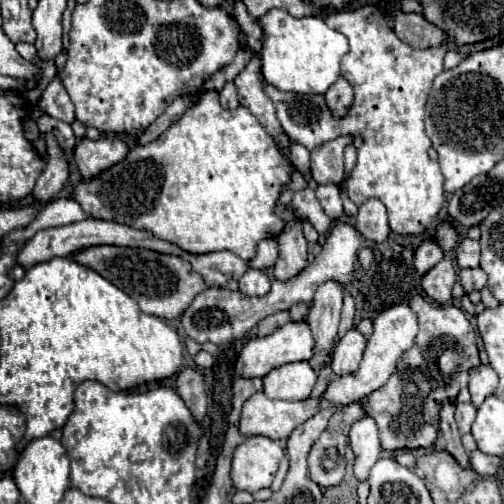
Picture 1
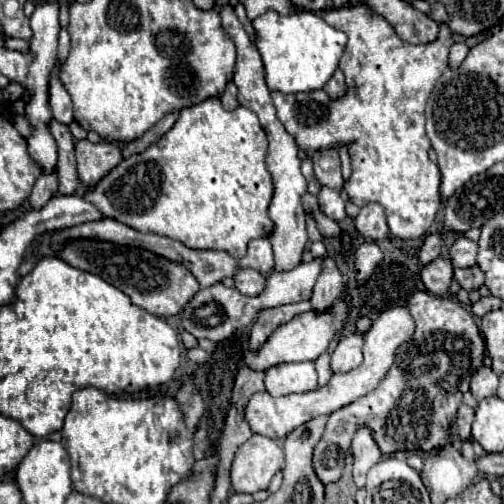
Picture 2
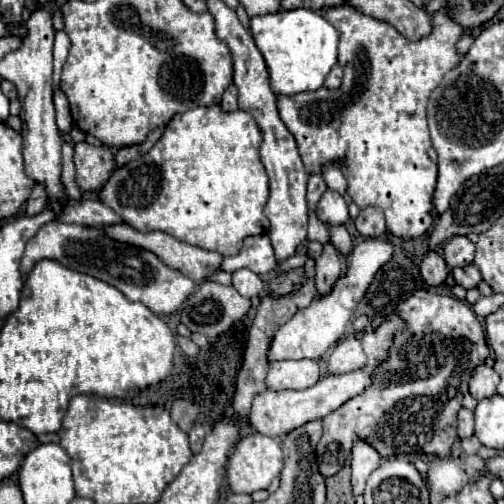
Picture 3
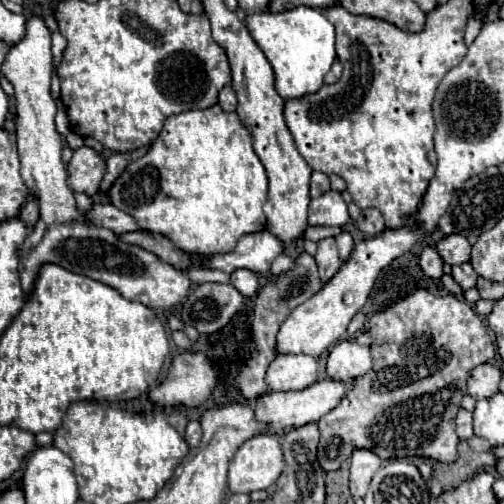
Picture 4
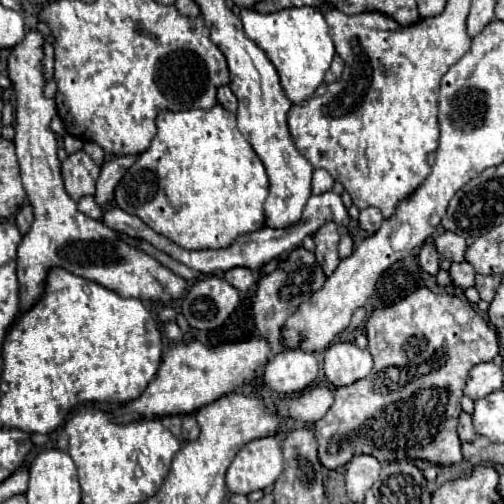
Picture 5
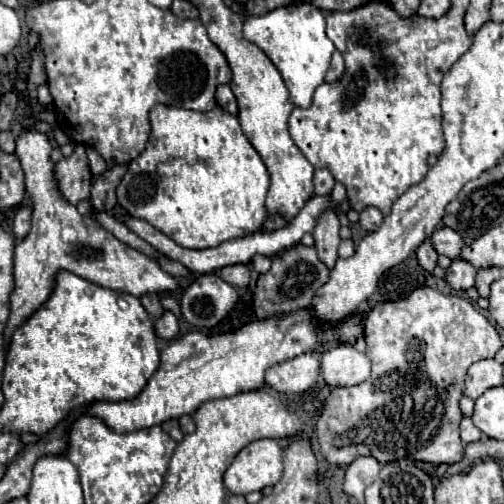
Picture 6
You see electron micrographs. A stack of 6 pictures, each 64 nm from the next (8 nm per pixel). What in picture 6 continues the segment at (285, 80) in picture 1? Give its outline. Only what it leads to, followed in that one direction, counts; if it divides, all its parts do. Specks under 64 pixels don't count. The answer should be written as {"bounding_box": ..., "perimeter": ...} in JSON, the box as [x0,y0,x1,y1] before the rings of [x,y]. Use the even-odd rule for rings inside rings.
{"bounding_box":[244,2,336,108],"perimeter":[[[302,2],[276,8],[264,16],[244,16],[244,38],[256,44],[278,68],[290,92],[290,102],[300,108],[312,104],[314,90],[324,82],[332,52],[336,50],[326,36],[326,20],[320,8]]]}

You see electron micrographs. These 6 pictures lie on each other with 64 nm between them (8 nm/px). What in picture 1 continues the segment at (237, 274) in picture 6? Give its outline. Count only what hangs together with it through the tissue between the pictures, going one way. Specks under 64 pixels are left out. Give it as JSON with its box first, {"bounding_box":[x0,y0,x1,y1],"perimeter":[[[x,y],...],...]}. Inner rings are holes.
{"bounding_box":[238,268,272,296],"perimeter":[[[250,268],[238,280],[238,284],[240,284],[240,292],[244,292],[246,296],[264,296],[264,294],[268,294],[268,288],[272,286],[272,280],[266,272]]]}

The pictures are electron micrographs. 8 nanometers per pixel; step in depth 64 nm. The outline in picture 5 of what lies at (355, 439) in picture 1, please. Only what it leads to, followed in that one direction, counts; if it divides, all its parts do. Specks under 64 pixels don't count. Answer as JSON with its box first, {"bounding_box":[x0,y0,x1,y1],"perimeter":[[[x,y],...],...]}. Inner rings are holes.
{"bounding_box":[346,454,380,502],"perimeter":[[[356,454],[346,470],[346,492],[352,502],[364,500],[366,490],[376,482],[380,474],[380,462],[368,454]]]}

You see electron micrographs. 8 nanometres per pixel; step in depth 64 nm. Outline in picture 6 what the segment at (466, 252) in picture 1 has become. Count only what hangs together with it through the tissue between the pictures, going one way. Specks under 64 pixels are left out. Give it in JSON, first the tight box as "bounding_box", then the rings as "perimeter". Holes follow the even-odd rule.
{"bounding_box":[432,228,464,260],"perimeter":[[[440,228],[432,234],[432,244],[438,254],[448,256],[452,260],[460,258],[460,248],[464,248],[464,240],[452,228]]]}

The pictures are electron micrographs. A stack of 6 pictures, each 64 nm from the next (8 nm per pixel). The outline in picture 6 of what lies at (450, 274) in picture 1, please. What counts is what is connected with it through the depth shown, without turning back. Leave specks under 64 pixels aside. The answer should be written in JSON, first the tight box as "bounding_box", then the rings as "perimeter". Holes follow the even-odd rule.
{"bounding_box":[416,240,438,272],"perimeter":[[[426,240],[426,242],[420,244],[420,248],[416,250],[416,256],[418,256],[418,264],[424,270],[428,270],[428,272],[432,272],[436,268],[436,264],[438,264],[438,254],[432,248],[432,242],[430,240]]]}

